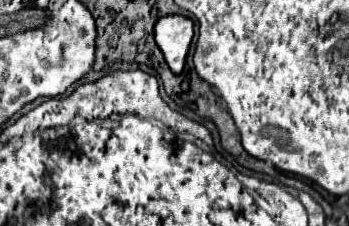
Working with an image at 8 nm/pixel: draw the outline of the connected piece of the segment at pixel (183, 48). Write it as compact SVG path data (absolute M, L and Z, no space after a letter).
M163 16L155 24L155 42L163 50L173 74L181 74L189 44L193 38L193 22L187 16Z

